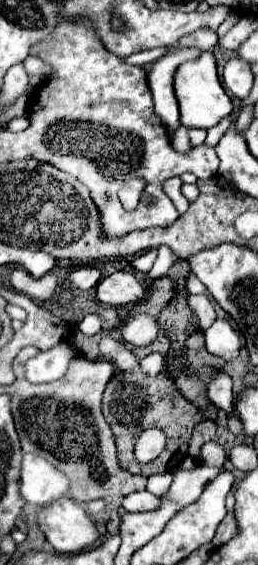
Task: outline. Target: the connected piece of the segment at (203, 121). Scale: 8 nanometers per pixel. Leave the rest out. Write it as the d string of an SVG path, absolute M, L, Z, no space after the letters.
M203 52L197 60L181 64L175 74L175 96L179 100L181 110L181 124L185 128L213 128L221 118L229 116L233 112L231 98L225 94L219 76L215 58L211 52Z

